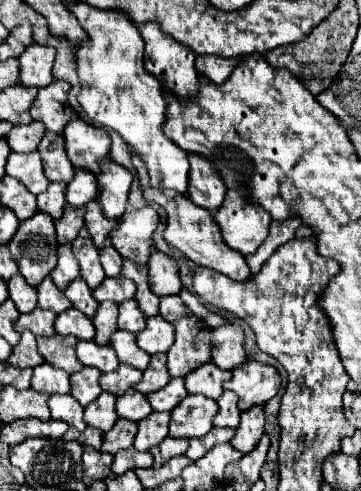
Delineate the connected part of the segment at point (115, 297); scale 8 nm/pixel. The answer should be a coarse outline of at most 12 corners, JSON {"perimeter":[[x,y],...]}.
{"perimeter":[[123,276],[105,278],[93,296],[121,304],[135,296],[135,284]]}

